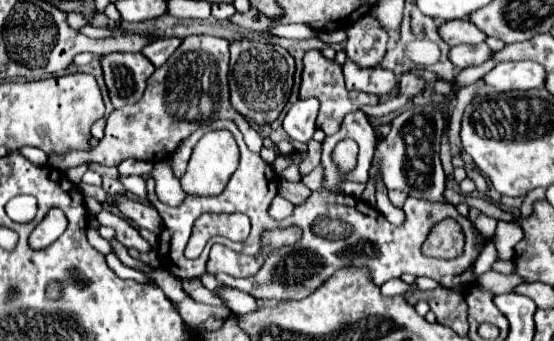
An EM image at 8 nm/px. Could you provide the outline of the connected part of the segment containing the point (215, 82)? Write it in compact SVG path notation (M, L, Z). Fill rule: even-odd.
M189 35L183 39L181 47L169 57L161 69L147 81L143 97L133 107L123 107L113 111L107 117L105 137L91 151L69 151L65 155L53 155L49 165L55 169L69 169L83 163L99 165L119 165L123 159L141 159L141 161L159 161L171 155L179 143L197 131L201 125L207 125L215 119L231 119L245 137L245 143L251 151L259 153L263 147L261 135L247 123L247 119L233 111L229 103L227 87L227 69L229 69L229 41L213 35Z

